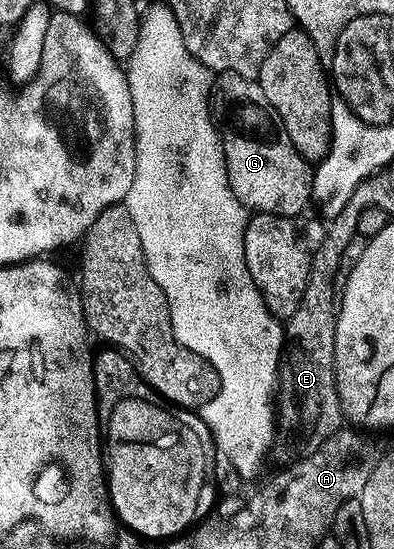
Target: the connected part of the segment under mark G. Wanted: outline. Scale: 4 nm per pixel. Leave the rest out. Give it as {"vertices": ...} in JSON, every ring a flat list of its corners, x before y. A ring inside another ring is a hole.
{"vertices":[[230,71,218,74,209,88,209,113,223,145,229,188,243,206,253,213,286,217,297,217,305,206,310,206,313,171,305,168,308,167,307,160,298,153,295,145,291,145,257,82]]}

